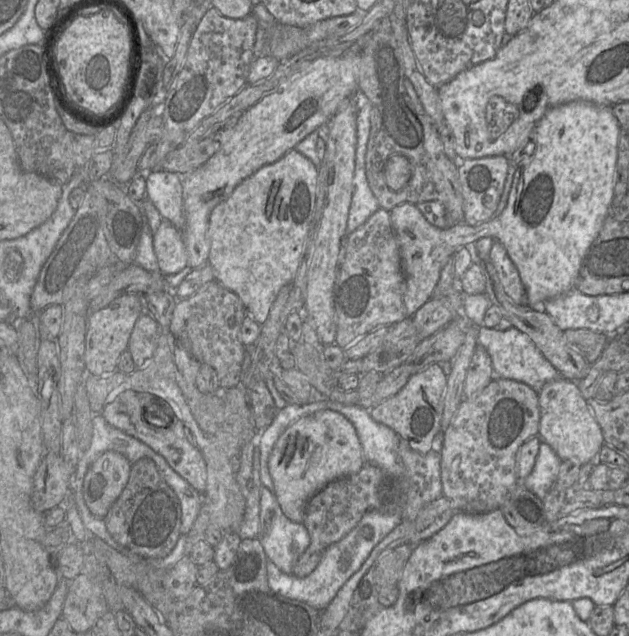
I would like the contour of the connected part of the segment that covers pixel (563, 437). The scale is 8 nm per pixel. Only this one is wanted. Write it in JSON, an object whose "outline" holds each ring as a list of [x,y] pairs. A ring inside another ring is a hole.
{"outline":[[[559,377],[547,383],[538,394],[538,405],[538,437],[553,449],[561,461],[571,460],[580,466],[597,461],[597,455],[604,445],[603,435],[577,382]]]}

